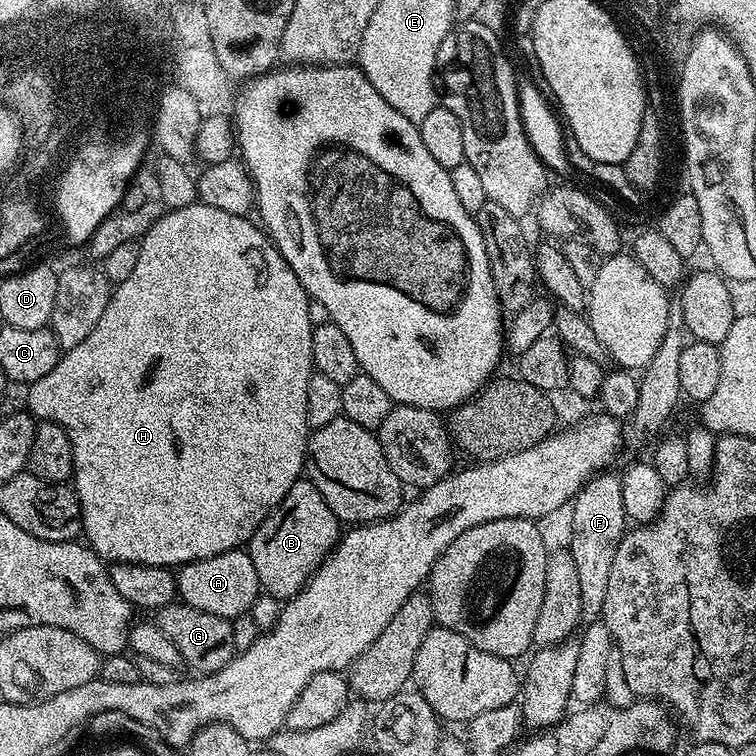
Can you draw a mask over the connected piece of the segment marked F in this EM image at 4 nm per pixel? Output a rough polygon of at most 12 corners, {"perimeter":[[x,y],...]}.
{"perimeter":[[592,477],[571,501],[581,621],[601,619],[626,531],[622,482]]}

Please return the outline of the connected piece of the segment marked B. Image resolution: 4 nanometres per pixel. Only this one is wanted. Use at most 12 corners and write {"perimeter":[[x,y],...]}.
{"perimeter":[[301,478],[246,545],[265,593],[287,602],[342,535]]}

